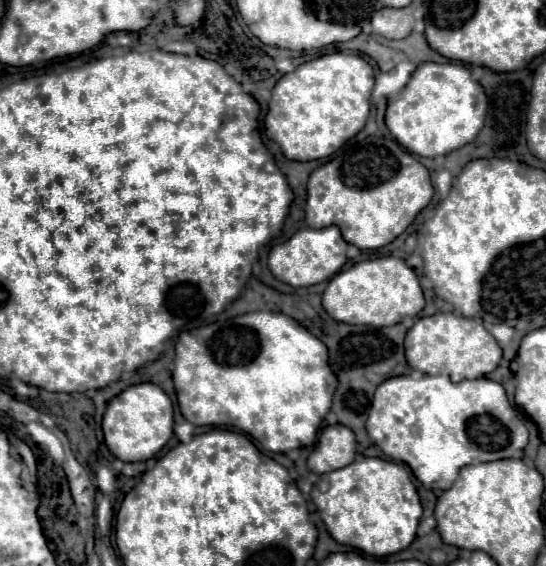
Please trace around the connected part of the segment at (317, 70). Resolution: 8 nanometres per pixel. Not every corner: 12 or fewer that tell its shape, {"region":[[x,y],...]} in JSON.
{"region":[[360,55],[302,63],[274,85],[266,135],[288,159],[330,157],[366,125]]}

